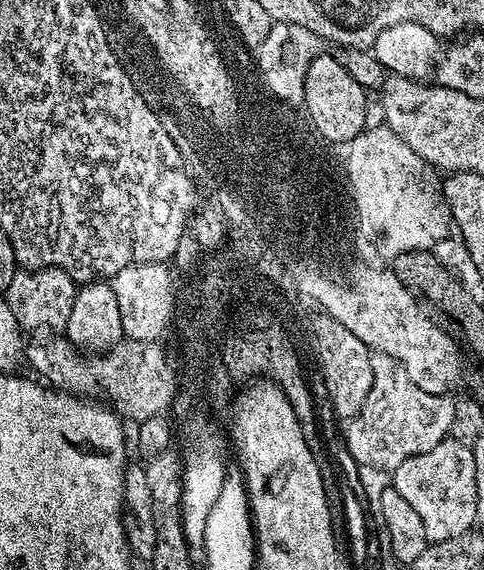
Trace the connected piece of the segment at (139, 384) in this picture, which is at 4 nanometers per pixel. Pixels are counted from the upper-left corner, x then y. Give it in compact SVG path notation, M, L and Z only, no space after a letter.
M52 334L50 338L40 338L34 342L29 341L25 347L25 361L29 362L33 370L38 372L40 377L49 387L57 391L70 393L72 396L81 398L95 395L96 388L100 388L110 400L108 401L113 411L127 421L133 420L133 423L140 422L163 415L172 407L178 387L178 370L173 366L163 343L159 341L142 341L123 339L109 349L106 353L101 353L96 357L82 353L76 345L71 343L60 334Z

